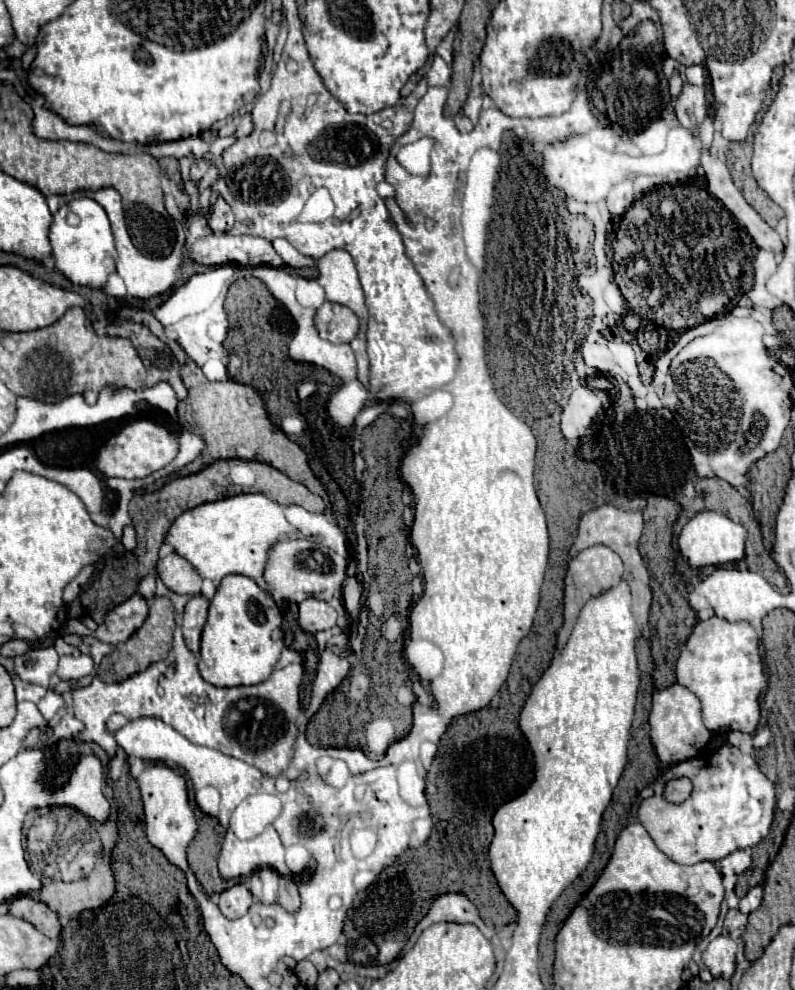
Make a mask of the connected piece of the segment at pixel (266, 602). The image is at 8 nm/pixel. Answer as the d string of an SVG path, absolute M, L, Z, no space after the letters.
M240 574L224 576L210 602L208 620L202 630L198 660L202 678L214 686L252 686L264 682L280 660L284 648L280 624L282 616L272 596L252 578Z

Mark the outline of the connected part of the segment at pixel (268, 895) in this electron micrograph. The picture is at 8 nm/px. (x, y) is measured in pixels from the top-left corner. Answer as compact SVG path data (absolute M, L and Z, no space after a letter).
M260 868L250 876L250 892L264 904L276 902L280 874L272 868Z

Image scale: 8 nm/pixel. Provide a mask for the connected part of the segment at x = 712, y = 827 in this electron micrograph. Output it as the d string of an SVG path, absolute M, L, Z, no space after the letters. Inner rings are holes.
M724 746L708 760L686 760L662 774L654 782L654 796L640 804L638 820L670 860L698 864L704 860L718 862L740 848L756 846L770 832L774 808L774 784L760 772L756 760L734 746ZM680 776L690 778L694 788L690 798L672 804L662 796L664 784Z

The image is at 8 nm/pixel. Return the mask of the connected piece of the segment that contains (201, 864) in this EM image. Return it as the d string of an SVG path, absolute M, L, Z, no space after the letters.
M198 808L196 818L200 820L200 832L196 832L192 844L188 846L188 864L194 870L204 892L210 896L226 888L226 880L218 874L216 866L226 830L220 826L218 820L202 814Z

